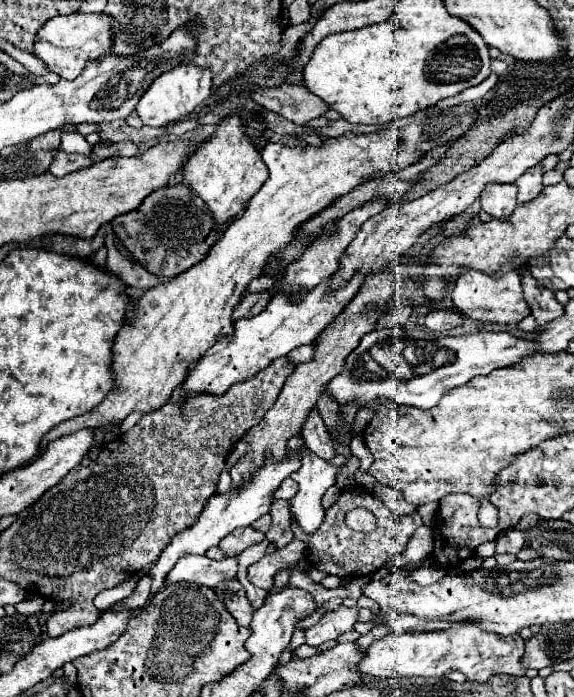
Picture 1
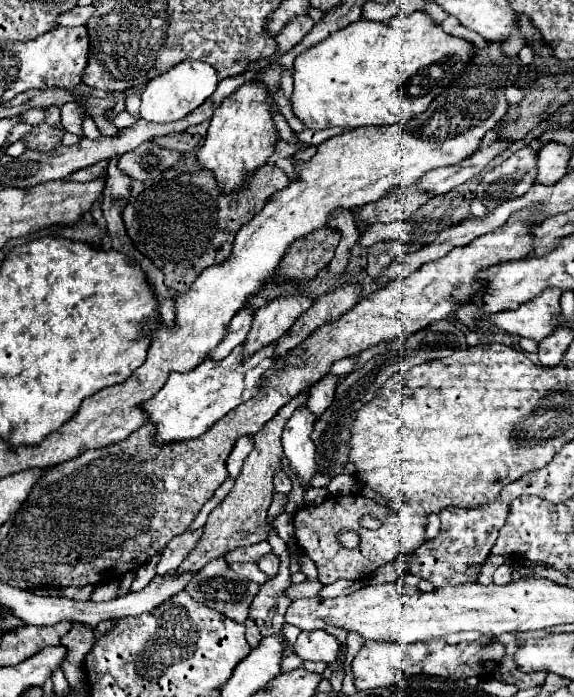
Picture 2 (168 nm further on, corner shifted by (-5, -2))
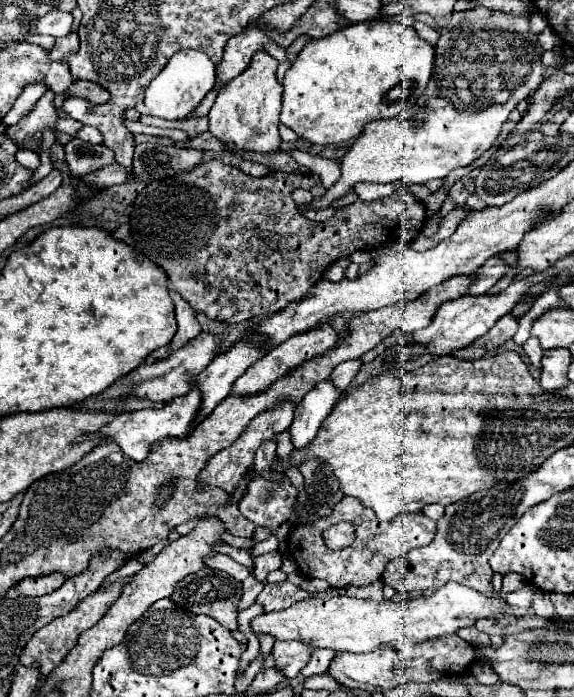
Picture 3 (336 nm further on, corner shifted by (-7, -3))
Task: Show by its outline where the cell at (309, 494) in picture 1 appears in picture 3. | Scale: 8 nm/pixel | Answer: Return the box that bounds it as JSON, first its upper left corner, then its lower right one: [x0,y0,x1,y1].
[288,380,340,450]

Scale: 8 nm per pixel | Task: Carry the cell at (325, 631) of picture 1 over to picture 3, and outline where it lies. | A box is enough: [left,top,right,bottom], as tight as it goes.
[274,640,314,678]

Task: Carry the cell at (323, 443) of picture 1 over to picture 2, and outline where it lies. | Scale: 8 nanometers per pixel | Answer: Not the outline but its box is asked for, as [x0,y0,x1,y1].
[308,375,338,417]

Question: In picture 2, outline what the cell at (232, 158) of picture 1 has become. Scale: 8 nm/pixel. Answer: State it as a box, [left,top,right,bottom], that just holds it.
[196,81,280,193]

